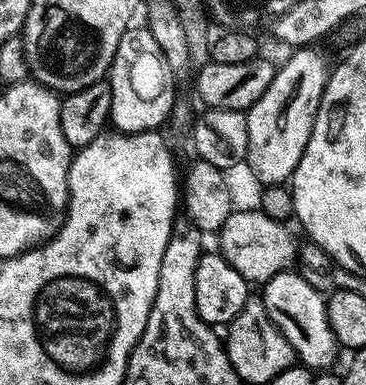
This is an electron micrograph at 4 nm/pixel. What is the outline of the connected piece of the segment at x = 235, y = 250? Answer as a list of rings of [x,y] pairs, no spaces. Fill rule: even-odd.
[[[260,208],[253,210],[234,209],[231,216],[221,225],[216,235],[219,253],[225,257],[227,264],[243,276],[251,284],[264,284],[270,282],[277,274],[284,270],[293,270],[297,260],[298,239],[293,239],[290,227],[284,222],[271,220]]]

